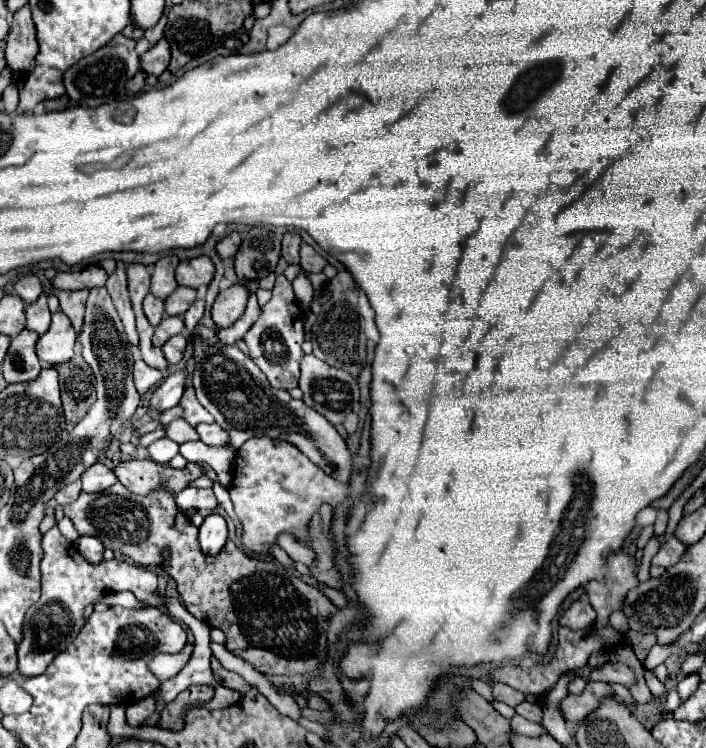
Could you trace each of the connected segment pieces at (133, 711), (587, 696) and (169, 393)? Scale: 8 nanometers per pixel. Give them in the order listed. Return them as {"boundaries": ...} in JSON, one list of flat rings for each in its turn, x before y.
{"boundaries":[[[148,696,132,706,128,706,126,710,126,720,130,726,142,726,144,720,156,710,156,702,154,702,154,696]],[[588,682,586,690,578,696,568,694,562,700,562,712,568,722,582,722,588,714,592,714,604,698,614,698,614,690,606,682]],[[174,372,170,374,152,394,150,398,150,408,152,410,158,410,158,412,164,412,172,406,176,406,180,402,180,396,184,392,184,378,186,374,184,372]]]}

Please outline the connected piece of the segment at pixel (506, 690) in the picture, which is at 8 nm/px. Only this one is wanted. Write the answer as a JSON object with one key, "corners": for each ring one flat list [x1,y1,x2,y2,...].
{"corners":[[496,682,496,684,492,686,492,690,494,690,496,700,500,700,500,702,512,706,512,708,518,706,518,704,522,704,522,702,526,700,526,696,524,696,522,692,518,692,518,690,514,690,514,688,502,684,502,682]]}

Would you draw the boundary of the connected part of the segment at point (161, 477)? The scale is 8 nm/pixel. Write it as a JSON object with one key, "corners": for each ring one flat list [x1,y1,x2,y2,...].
{"corners":[[124,460,120,462,116,468,114,468,114,474,116,478,132,492,132,494,148,494,152,490,156,490,160,484,166,484,166,488,174,494,178,494,180,490,184,490,192,480,196,480,198,476,202,476,202,470,196,466,196,464,188,464,184,470,174,470,170,466,164,466,164,464,156,464,152,460]]}

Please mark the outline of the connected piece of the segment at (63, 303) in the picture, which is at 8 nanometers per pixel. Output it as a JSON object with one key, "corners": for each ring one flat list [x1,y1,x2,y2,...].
{"corners":[[50,288,50,292,60,300,60,310,70,318,74,330,80,332,82,318,84,318,84,304,86,304,86,298,88,298,88,290,66,292,66,290,58,290,58,288]]}

